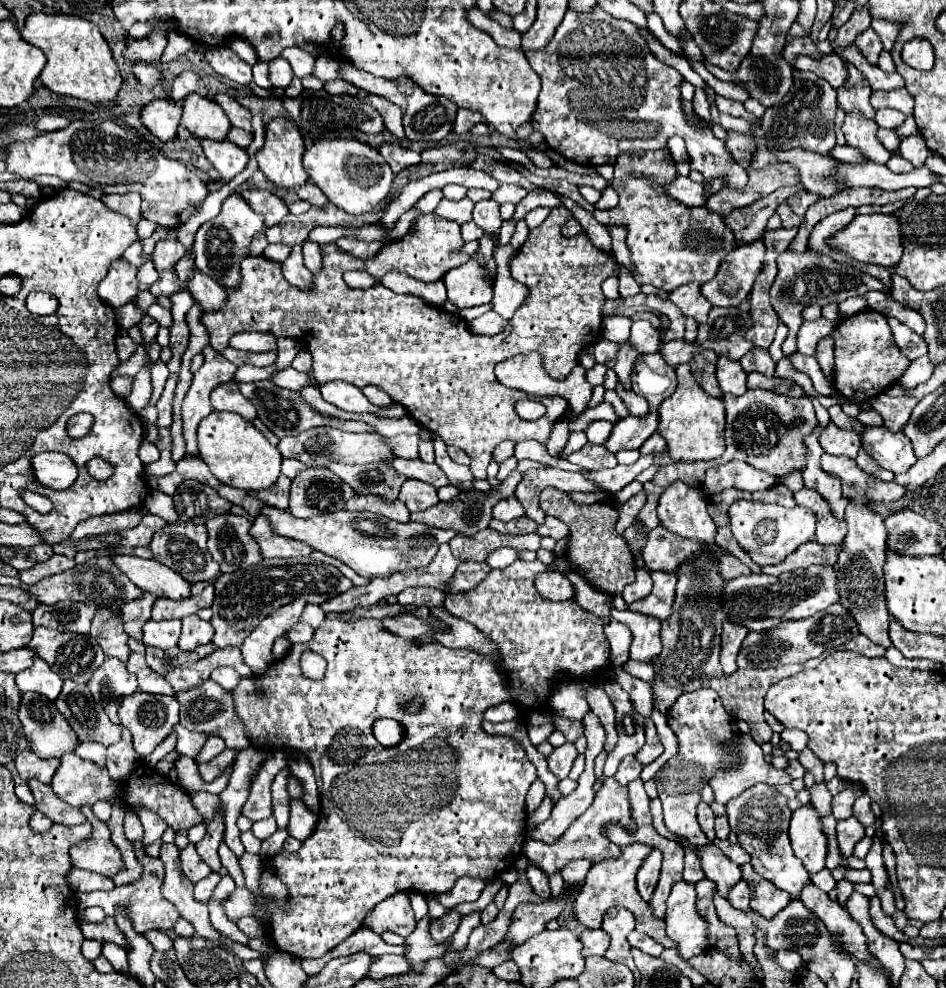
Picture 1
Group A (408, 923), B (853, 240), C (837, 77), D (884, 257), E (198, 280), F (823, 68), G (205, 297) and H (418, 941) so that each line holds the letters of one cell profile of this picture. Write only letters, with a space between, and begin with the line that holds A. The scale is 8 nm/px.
A
B D
C F
E G
H

